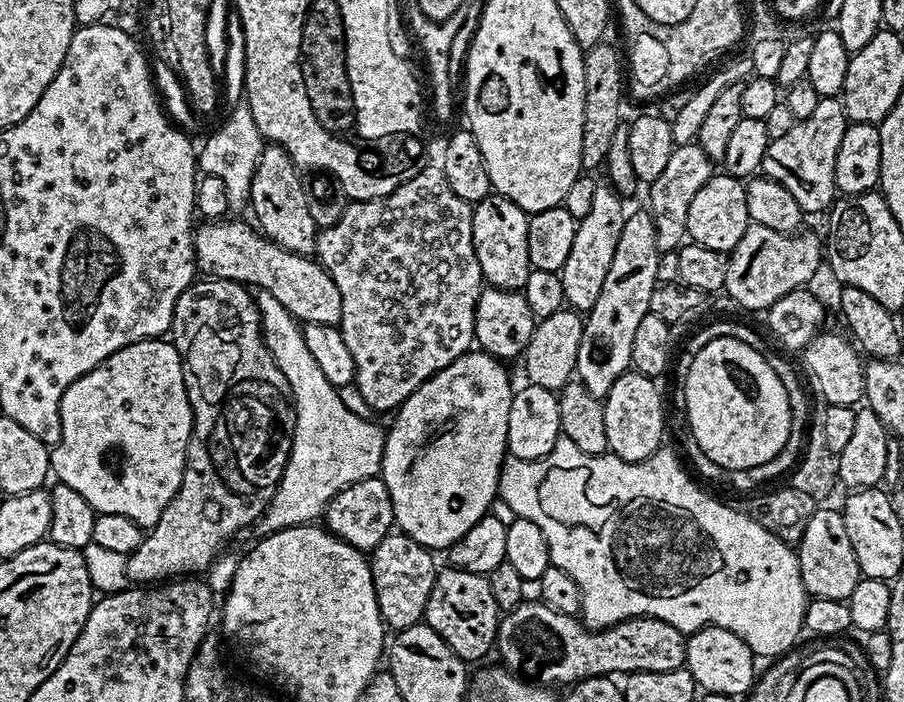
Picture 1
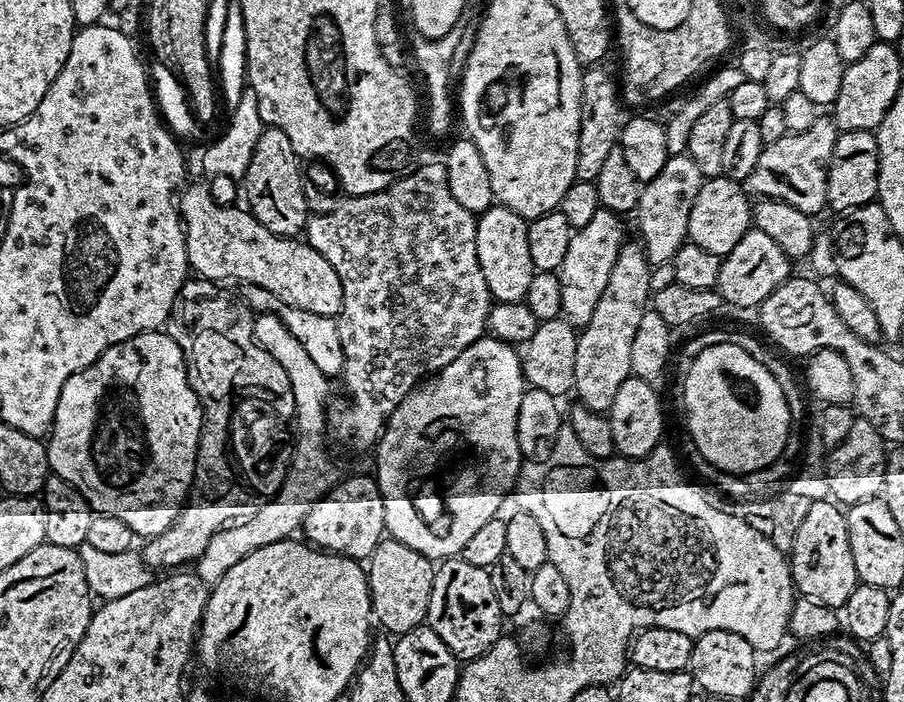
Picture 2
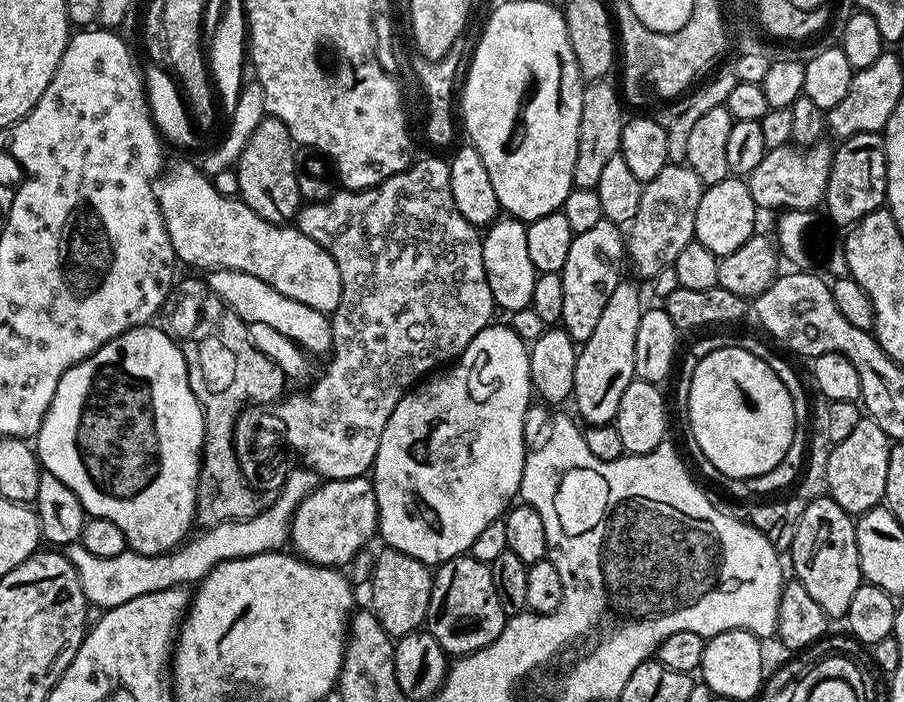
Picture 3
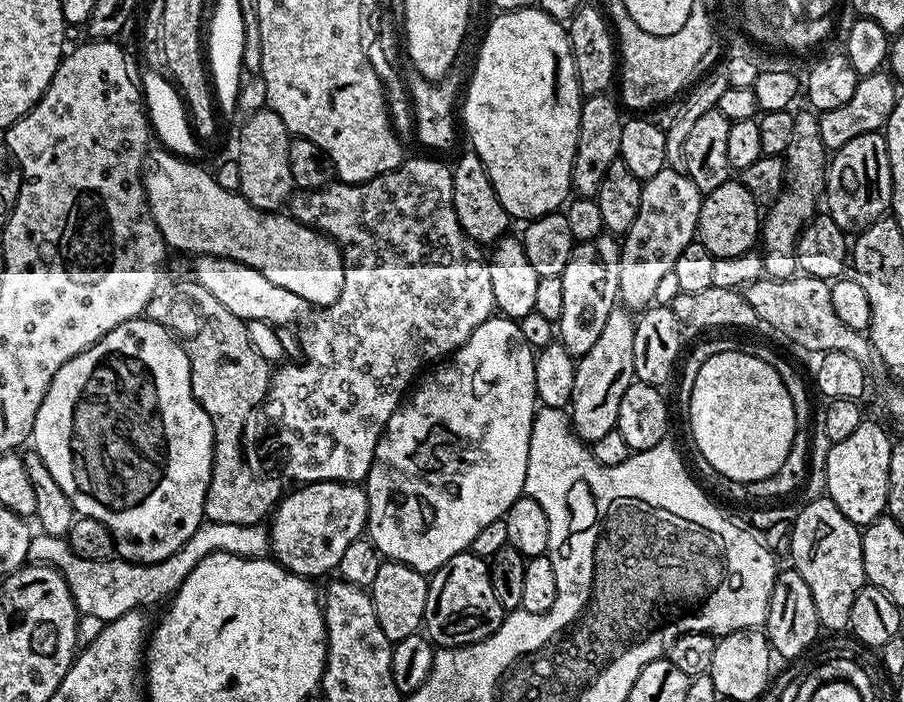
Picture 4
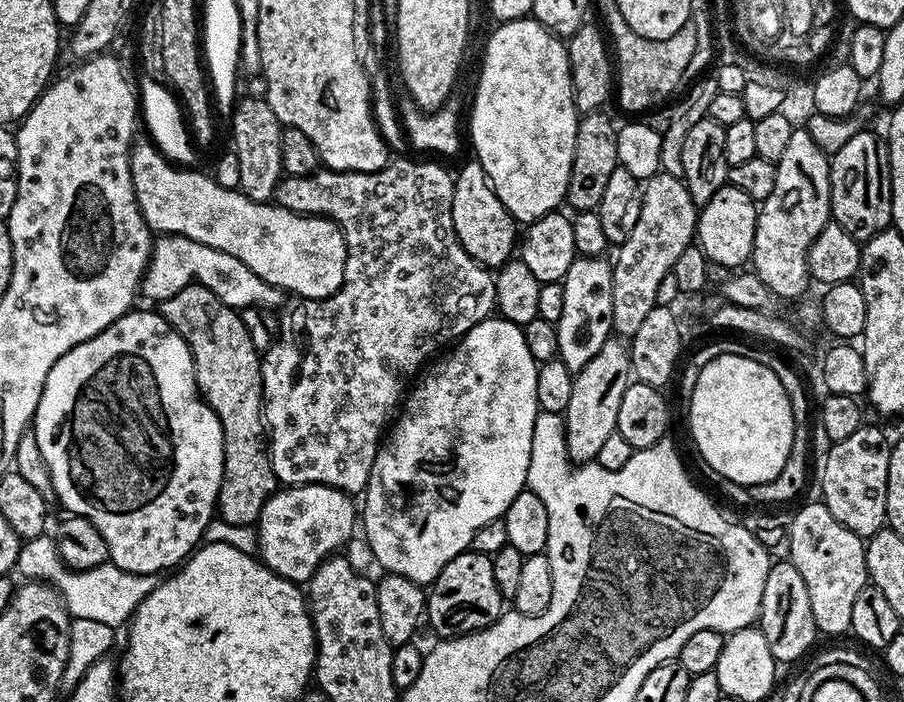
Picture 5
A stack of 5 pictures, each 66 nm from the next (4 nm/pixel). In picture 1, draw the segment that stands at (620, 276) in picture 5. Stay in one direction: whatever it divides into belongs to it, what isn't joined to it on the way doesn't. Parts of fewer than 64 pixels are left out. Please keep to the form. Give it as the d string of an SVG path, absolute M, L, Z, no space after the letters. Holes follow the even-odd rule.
M678 144L670 154L670 162L666 162L666 170L658 174L658 178L647 185L648 204L647 211L652 213L654 230L656 231L656 244L661 253L679 249L688 236L688 215L690 202L694 202L694 194L706 186L706 182L714 175L714 162L700 145Z

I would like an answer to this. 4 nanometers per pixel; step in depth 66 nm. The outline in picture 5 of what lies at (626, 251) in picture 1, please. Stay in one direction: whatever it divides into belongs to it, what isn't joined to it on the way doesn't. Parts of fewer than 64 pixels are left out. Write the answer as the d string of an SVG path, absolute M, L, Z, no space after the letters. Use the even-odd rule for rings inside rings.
M609 338L572 378L570 406L564 411L564 437L568 458L579 466L595 461L598 449L610 434L616 431L618 406L622 406L622 394L626 394L632 371L630 348L623 339Z

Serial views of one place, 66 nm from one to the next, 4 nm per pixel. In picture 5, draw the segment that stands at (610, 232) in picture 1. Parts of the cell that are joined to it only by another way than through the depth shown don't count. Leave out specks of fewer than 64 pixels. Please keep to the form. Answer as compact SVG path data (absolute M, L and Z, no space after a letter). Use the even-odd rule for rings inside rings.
M580 256L564 275L562 318L557 322L558 358L573 374L582 370L613 335L612 331L612 265L598 256Z

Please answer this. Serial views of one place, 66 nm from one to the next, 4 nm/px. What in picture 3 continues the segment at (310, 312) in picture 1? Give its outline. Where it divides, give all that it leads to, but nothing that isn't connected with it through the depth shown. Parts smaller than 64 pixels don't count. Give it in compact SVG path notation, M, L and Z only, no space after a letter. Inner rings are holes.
M172 164L161 171L159 180L156 181L156 201L162 210L162 218L166 222L166 230L170 234L170 242L172 249L176 251L177 261L181 265L189 264L192 268L204 268L203 270L215 270L217 268L229 268L230 270L238 270L246 274L254 274L254 278L262 278L262 282L266 282L270 286L274 286L274 290L278 290L282 294L286 294L286 298L294 298L294 302L306 302L306 306L314 306L314 310L331 314L335 312L336 307L340 305L340 295L342 294L342 282L338 274L338 266L334 262L332 255L328 253L322 246L318 246L318 242L314 242L314 238L306 238L306 234L302 234L295 226L281 226L271 224L262 218L258 218L258 214L254 214L254 210L250 210L250 206L246 206L243 200L230 196L220 196L218 190L212 184L211 179L204 174L199 167L196 168L192 164Z

